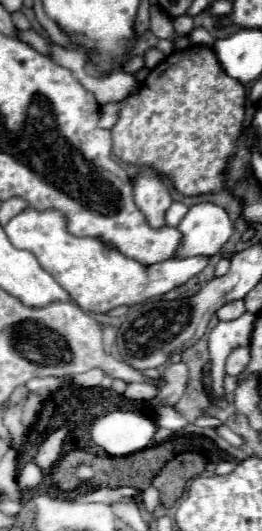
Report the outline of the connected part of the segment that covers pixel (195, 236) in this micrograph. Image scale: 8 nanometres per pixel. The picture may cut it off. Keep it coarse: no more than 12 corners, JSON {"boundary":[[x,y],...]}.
{"boundary":[[196,203],[180,221],[174,259],[212,257],[232,235],[228,213]]}

